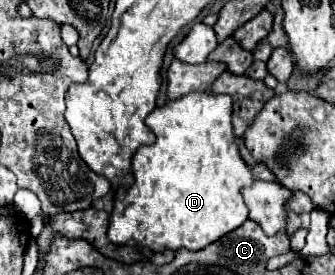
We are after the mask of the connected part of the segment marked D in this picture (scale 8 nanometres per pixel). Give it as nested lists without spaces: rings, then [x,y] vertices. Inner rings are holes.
[[[193,92],[153,110],[147,116],[145,122],[151,132],[155,132],[155,144],[141,146],[133,156],[135,182],[129,190],[125,190],[121,204],[113,206],[109,218],[107,236],[113,244],[125,246],[133,242],[137,248],[147,248],[151,252],[177,252],[181,248],[197,252],[239,228],[247,220],[249,210],[245,208],[239,190],[253,184],[253,172],[239,156],[239,148],[233,142],[231,110],[231,96]]]

